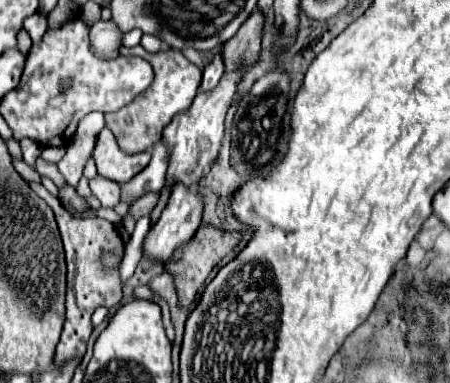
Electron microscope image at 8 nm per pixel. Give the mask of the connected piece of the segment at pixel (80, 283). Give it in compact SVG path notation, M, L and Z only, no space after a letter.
M29 183L29 187L53 209L63 247L65 247L65 257L67 257L67 321L63 327L61 341L57 345L57 355L55 355L55 367L63 367L69 359L81 359L85 355L85 345L91 335L91 315L97 307L105 305L111 307L121 301L121 283L119 283L119 271L105 273L99 267L99 255L103 249L113 249L117 253L123 253L123 243L119 231L115 231L113 223L107 219L99 217L87 217L79 219L73 217L65 207L61 205L59 197L51 195L41 183Z

